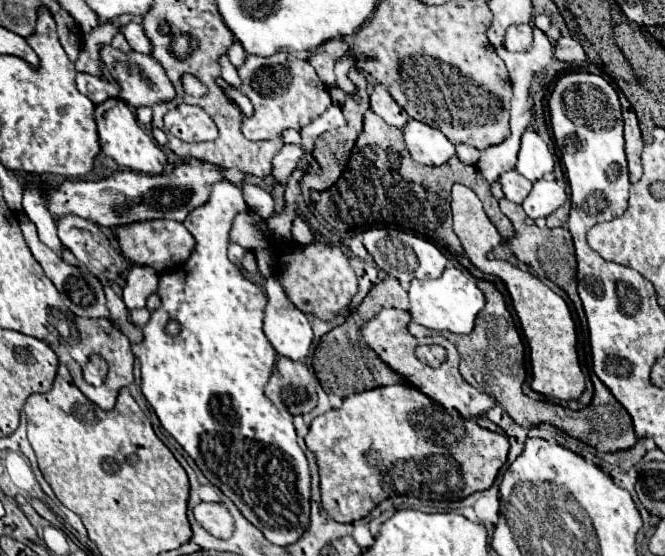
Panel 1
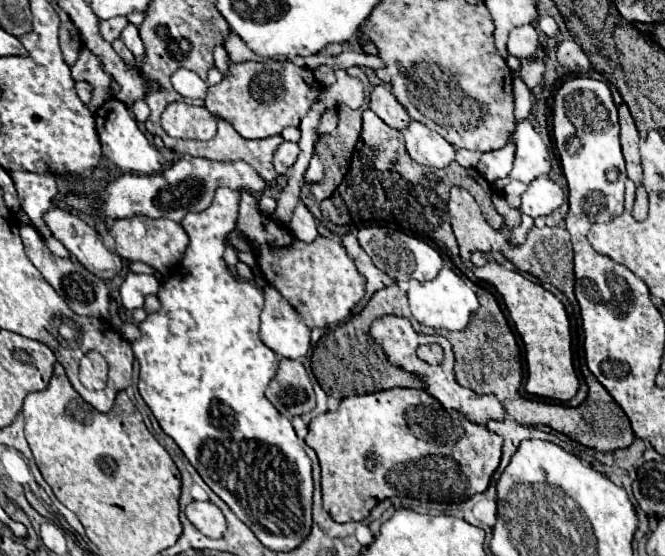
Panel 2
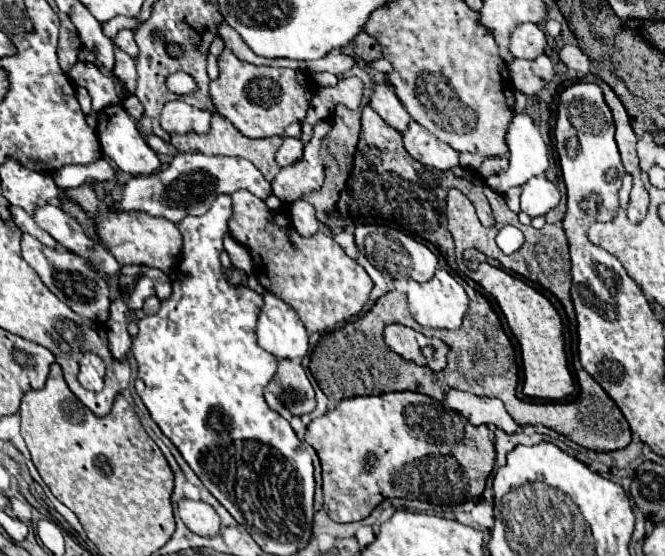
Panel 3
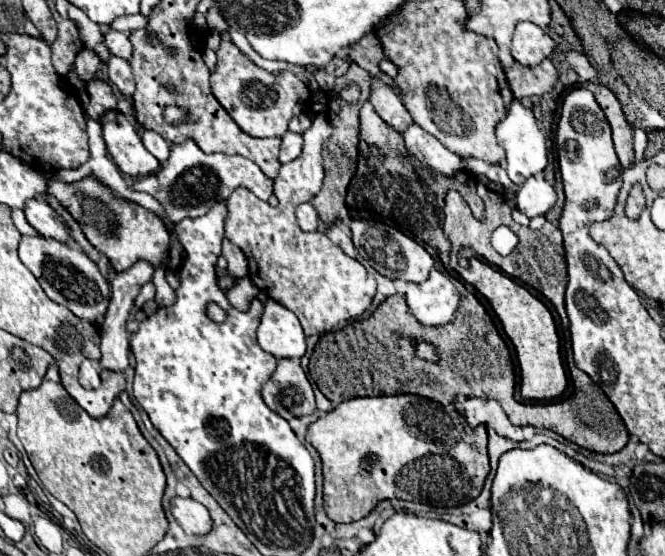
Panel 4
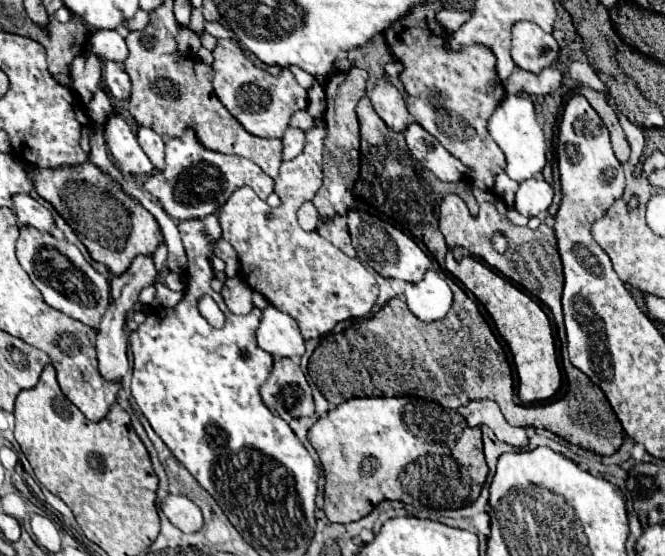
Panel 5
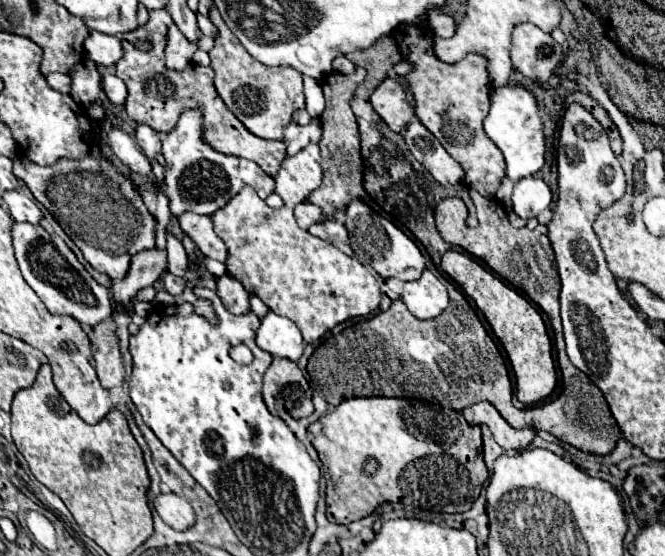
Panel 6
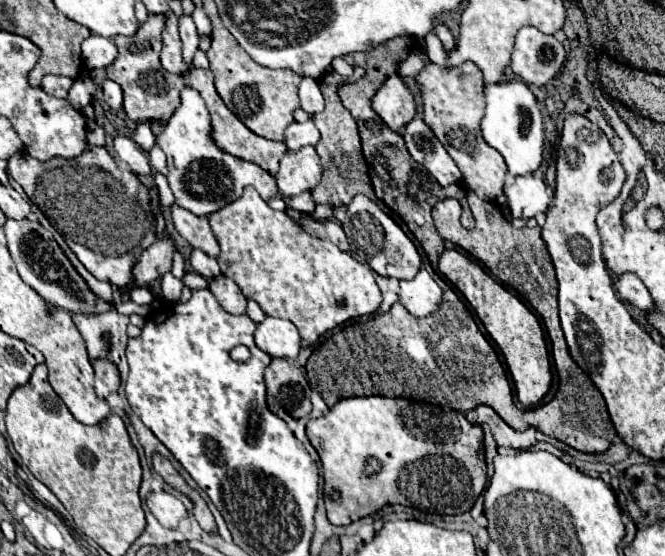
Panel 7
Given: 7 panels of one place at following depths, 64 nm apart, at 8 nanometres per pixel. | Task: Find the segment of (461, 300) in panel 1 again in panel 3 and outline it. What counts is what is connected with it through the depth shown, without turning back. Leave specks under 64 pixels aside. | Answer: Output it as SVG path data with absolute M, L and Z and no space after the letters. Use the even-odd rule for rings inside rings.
M438 268L434 278L428 282L408 282L408 308L410 314L414 316L414 320L422 326L430 326L430 328L448 328L448 330L456 330L460 328L460 324L464 322L464 316L470 308L470 298L466 294L466 290L458 284L458 280L444 268Z

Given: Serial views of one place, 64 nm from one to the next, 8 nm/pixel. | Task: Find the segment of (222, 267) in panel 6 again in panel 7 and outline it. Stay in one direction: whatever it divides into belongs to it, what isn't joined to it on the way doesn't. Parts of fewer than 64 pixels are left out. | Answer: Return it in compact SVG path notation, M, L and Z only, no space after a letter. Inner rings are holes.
M194 250L194 252L192 252L190 264L192 264L192 268L194 268L198 274L202 274L202 276L208 278L208 280L212 280L212 278L216 278L216 276L222 274L218 262L216 262L214 258L206 256L202 250Z

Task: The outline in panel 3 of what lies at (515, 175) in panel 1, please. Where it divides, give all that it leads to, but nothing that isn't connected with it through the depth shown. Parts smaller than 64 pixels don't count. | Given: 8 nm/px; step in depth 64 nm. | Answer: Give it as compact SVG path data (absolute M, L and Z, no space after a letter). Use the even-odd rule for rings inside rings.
M512 186L512 188L504 194L510 210L514 210L514 212L520 212L520 192L522 192L520 186Z

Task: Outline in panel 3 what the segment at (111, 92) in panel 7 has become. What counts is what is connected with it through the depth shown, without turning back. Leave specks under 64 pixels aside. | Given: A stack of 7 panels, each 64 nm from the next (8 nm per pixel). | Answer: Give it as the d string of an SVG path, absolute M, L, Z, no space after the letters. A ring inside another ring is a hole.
M114 48L116 52L116 66L114 66L114 76L126 82L128 90L132 92L136 86L136 64L134 58L128 56L126 52L120 52L120 48Z

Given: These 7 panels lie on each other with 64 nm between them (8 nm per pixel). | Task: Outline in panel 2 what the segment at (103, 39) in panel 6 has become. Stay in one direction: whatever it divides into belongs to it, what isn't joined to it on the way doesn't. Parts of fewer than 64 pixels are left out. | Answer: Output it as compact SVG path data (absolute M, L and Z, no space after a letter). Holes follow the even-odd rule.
M128 24L128 26L124 28L124 32L120 34L120 40L122 40L130 50L132 50L132 54L134 54L138 60L142 60L142 58L144 58L144 42L140 40L138 26Z

